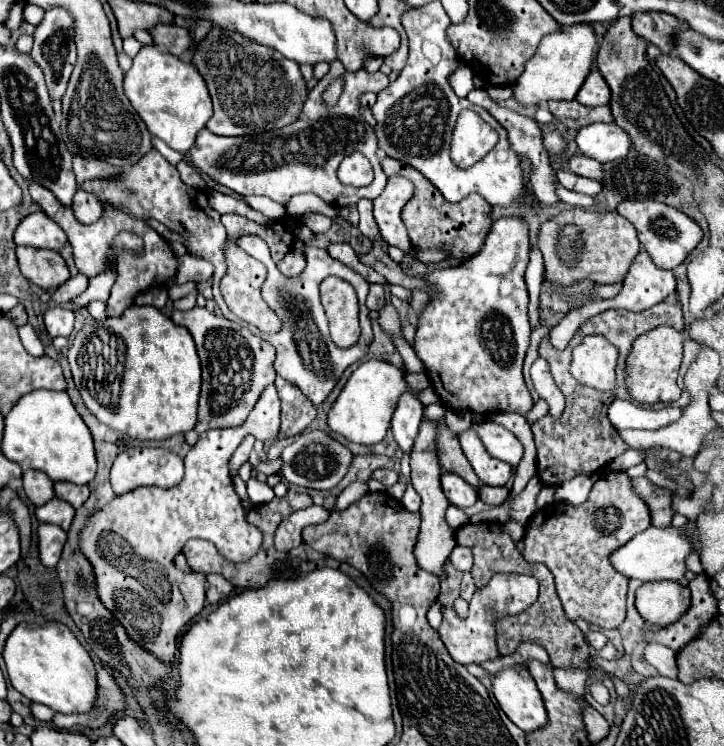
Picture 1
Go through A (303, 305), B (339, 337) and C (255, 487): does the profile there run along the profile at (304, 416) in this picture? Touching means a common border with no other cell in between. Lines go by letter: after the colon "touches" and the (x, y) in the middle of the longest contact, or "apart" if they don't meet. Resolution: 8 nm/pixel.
A: touches (298, 388)
B: apart
C: apart

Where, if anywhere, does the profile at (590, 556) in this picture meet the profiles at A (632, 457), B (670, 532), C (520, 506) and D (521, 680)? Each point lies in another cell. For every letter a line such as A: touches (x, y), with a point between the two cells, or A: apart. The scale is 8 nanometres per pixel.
A: touches (614, 471)
B: touches (619, 548)
C: touches (530, 516)
D: apart

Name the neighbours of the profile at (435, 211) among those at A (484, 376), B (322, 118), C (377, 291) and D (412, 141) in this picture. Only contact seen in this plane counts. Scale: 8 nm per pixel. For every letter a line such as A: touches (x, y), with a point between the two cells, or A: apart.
A: touches (481, 245)
B: touches (382, 168)
C: apart
D: touches (425, 178)

